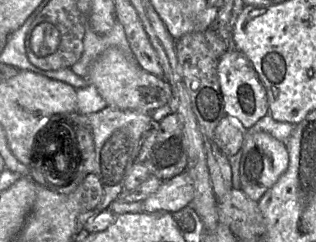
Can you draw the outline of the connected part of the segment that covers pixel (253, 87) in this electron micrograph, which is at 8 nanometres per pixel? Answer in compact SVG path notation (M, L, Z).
M233 49L220 57L218 78L226 115L234 119L242 129L250 129L269 113L266 90L250 60L242 52Z

